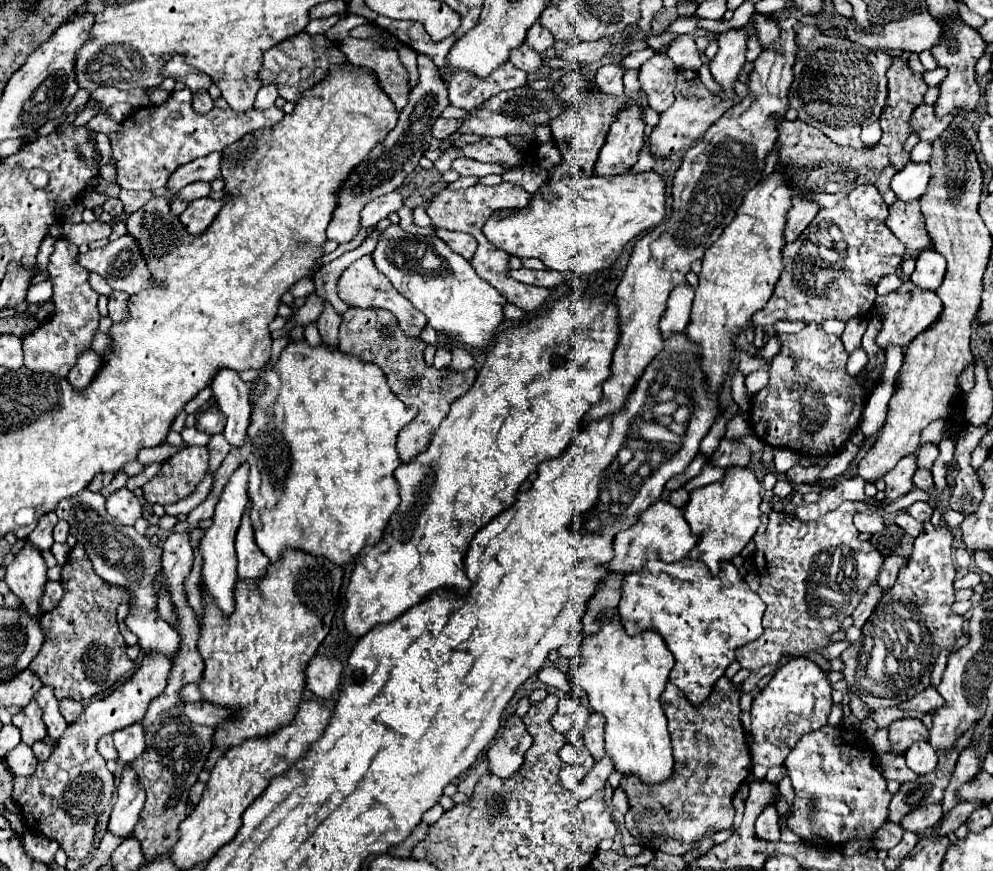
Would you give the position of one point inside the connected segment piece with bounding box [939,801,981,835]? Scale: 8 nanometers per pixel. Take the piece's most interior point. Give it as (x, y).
(958, 816)

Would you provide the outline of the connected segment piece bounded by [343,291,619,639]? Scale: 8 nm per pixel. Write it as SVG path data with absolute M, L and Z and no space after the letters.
M576 291L568 294L567 297L561 297L559 301L555 301L543 315L535 317L533 321L523 323L519 327L511 327L511 329L503 331L497 337L497 343L491 349L491 353L487 355L485 365L481 367L481 371L477 375L477 381L473 383L473 387L469 389L469 393L465 393L463 397L459 397L459 399L455 399L451 403L449 415L443 419L443 423L435 431L435 435L433 435L431 443L427 445L427 449L423 453L419 453L407 465L399 465L395 469L395 481L397 481L397 487L399 487L399 499L401 499L401 503L399 503L397 511L391 515L391 521L389 521L389 525L383 531L383 539L377 545L363 549L361 555L359 555L359 559L357 559L357 563L355 563L355 569L353 569L351 579L349 579L349 587L345 591L347 607L345 607L345 613L343 613L343 621L345 621L347 635L359 639L365 633L369 633L369 629L373 629L375 625L391 623L391 621L399 619L407 609L415 607L419 601L423 601L425 597L429 597L431 591L435 591L435 589L449 589L449 591L457 593L459 597L463 597L467 593L469 579L465 575L465 565L463 563L465 563L465 555L467 555L471 539L493 517L497 517L499 513L503 513L505 509L509 509L515 503L515 495L519 491L519 485L531 473L535 473L537 467L543 461L561 455L571 445L571 441L575 441L575 435L585 425L589 409L593 405L597 405L597 401L601 397L601 385L607 379L617 339L619 339L619 329L617 329L617 309L615 309L615 303L611 299L587 299L587 297L579 297Z

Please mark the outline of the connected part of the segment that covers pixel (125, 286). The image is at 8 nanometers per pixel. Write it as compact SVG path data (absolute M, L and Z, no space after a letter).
M129 233L121 235L115 241L109 241L101 249L93 249L93 251L87 251L85 255L79 255L77 261L81 267L85 267L93 273L99 273L115 291L125 291L129 295L135 295L151 285L157 285L157 281L151 277L151 271L147 269L147 263L143 261L139 241L135 241L135 237L131 237Z

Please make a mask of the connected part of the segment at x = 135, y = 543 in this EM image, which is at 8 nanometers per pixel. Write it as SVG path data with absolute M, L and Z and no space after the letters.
M85 489L79 495L61 501L55 513L59 519L65 519L71 525L71 535L85 545L95 573L107 583L121 585L133 593L133 601L129 603L133 611L125 623L139 637L137 645L141 647L143 655L159 653L173 663L175 653L179 653L179 633L159 617L153 591L155 573L161 569L161 549L151 547L149 539L141 537L135 527L125 527L119 525L119 521L113 521L113 517L105 511L105 497L101 493L91 493Z

